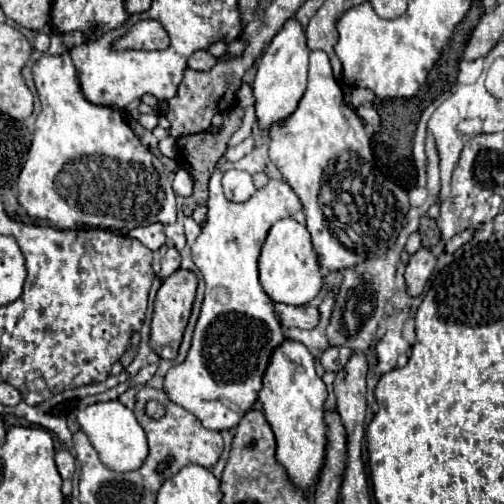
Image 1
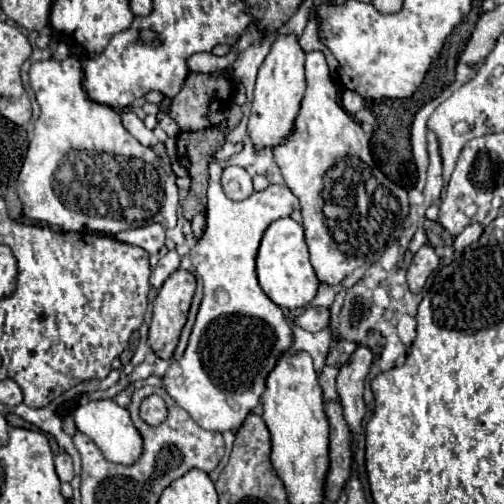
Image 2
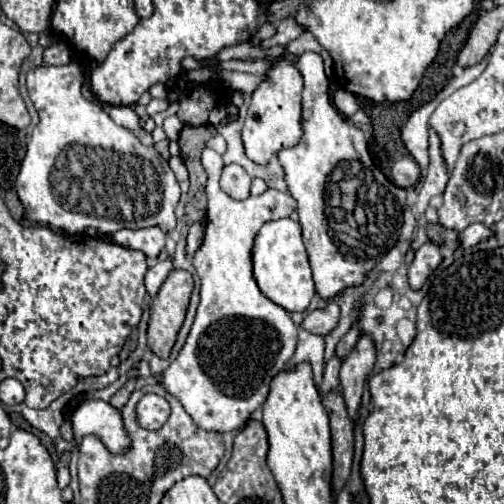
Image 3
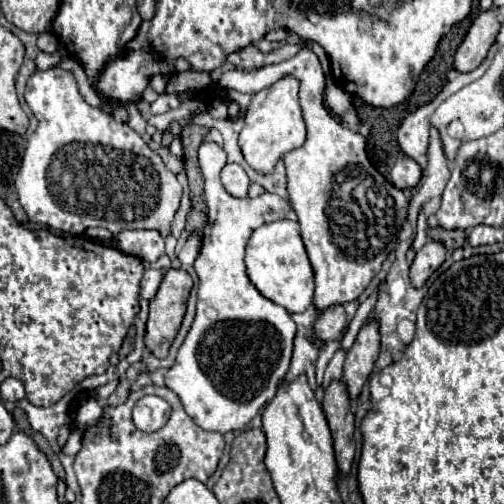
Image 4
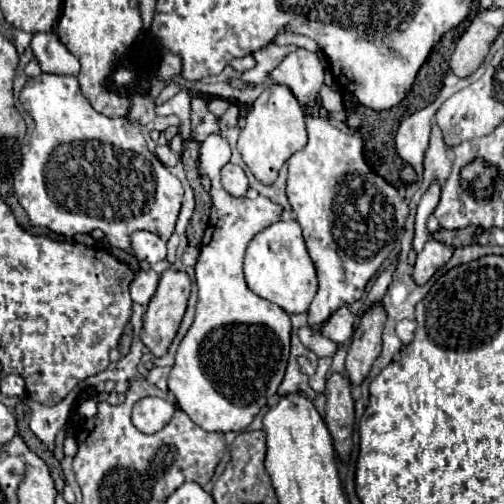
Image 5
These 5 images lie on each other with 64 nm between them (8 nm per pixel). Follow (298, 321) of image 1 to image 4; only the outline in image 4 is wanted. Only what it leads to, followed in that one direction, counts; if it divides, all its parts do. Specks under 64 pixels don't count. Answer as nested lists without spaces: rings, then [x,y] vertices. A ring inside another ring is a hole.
[[[334,304],[316,316],[312,330],[320,340],[336,340],[342,336],[344,326],[346,326],[344,308],[340,304]]]

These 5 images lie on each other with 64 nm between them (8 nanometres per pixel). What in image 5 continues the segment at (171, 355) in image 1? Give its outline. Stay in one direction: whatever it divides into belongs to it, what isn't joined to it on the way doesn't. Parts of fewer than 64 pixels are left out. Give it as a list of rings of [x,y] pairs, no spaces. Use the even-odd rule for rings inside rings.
[[[168,268],[162,278],[160,278],[160,284],[158,284],[158,290],[156,294],[152,296],[150,304],[148,304],[148,310],[144,314],[144,328],[142,328],[142,342],[146,344],[146,348],[154,354],[154,356],[164,356],[178,332],[178,326],[182,322],[182,316],[186,312],[186,302],[188,302],[188,296],[190,296],[190,288],[192,288],[192,280],[186,272],[180,272],[180,270],[172,270]]]

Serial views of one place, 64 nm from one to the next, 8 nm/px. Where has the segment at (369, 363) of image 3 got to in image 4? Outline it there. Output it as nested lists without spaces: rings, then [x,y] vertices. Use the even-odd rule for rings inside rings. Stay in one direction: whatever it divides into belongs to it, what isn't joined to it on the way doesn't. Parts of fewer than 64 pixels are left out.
[[[368,320],[362,326],[354,346],[348,350],[344,362],[344,384],[350,398],[358,398],[358,394],[362,392],[362,386],[374,368],[378,352],[380,352],[378,324]]]

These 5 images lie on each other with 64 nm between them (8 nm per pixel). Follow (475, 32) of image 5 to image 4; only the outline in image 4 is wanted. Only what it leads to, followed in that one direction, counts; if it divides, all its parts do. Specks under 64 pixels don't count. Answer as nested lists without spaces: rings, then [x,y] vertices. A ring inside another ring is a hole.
[[[494,10],[482,12],[472,22],[472,26],[470,26],[464,42],[456,50],[454,68],[458,72],[470,72],[476,66],[480,66],[480,62],[486,58],[490,46],[496,42],[500,26],[502,24],[496,20],[496,12]]]

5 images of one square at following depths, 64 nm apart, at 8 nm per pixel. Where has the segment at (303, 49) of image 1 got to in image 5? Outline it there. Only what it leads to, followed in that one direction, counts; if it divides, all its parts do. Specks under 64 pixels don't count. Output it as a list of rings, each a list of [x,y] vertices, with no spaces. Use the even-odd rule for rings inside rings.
[[[270,86],[260,94],[260,98],[254,100],[250,112],[246,114],[246,124],[240,132],[236,146],[246,166],[264,184],[272,184],[278,176],[278,170],[290,158],[290,154],[306,146],[304,110],[298,106],[298,100],[294,98],[288,86]]]

